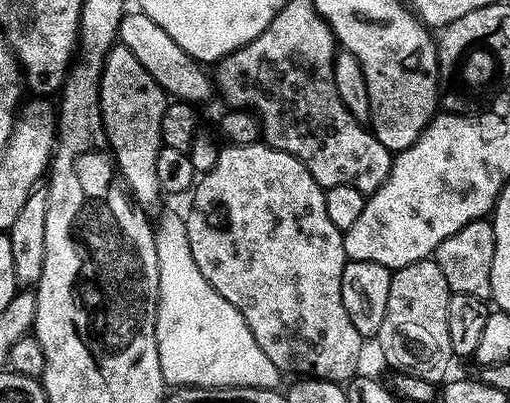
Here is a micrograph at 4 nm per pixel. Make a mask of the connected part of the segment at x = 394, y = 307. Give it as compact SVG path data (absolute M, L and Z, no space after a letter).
M432 258L396 268L392 277L387 313L383 313L383 325L375 336L375 343L381 346L382 357L394 367L394 372L440 384L450 374L449 362L455 359L451 333L447 333L447 305L451 294L447 281Z

